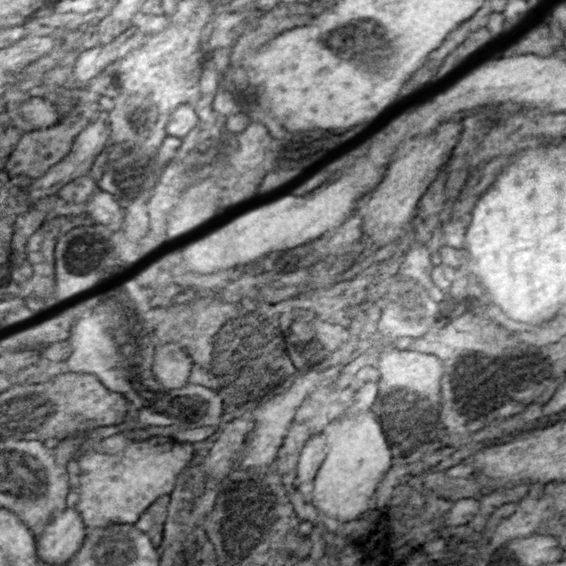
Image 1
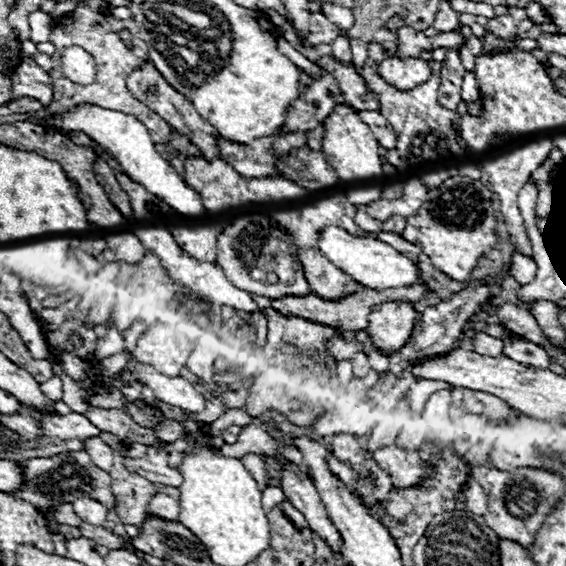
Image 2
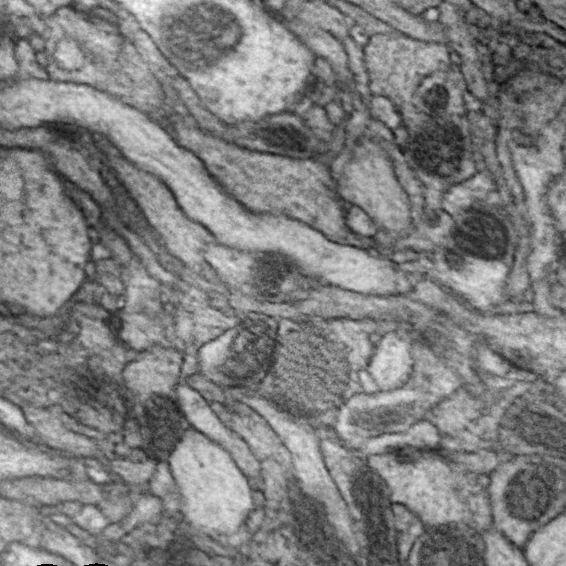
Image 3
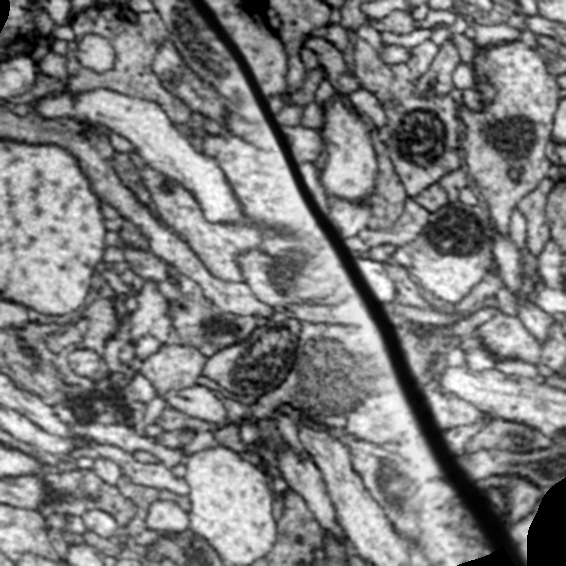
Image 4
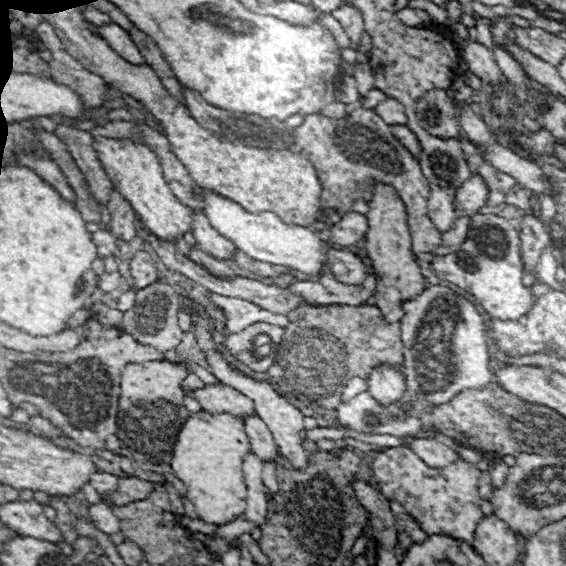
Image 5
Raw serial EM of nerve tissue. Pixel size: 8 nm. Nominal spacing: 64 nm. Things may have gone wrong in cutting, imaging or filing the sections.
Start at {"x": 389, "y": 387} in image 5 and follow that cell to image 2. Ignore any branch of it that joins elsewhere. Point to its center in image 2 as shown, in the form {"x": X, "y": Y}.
{"x": 391, "y": 327}

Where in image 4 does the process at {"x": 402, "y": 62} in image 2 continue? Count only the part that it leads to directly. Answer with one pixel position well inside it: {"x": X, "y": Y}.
{"x": 395, "y": 55}

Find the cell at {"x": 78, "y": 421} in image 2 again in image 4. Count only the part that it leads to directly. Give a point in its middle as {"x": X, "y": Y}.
{"x": 20, "y": 427}

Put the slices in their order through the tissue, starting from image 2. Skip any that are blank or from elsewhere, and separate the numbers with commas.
2, 4, 3, 1, 5

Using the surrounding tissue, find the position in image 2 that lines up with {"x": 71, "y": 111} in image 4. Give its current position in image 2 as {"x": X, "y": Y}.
{"x": 50, "y": 121}

